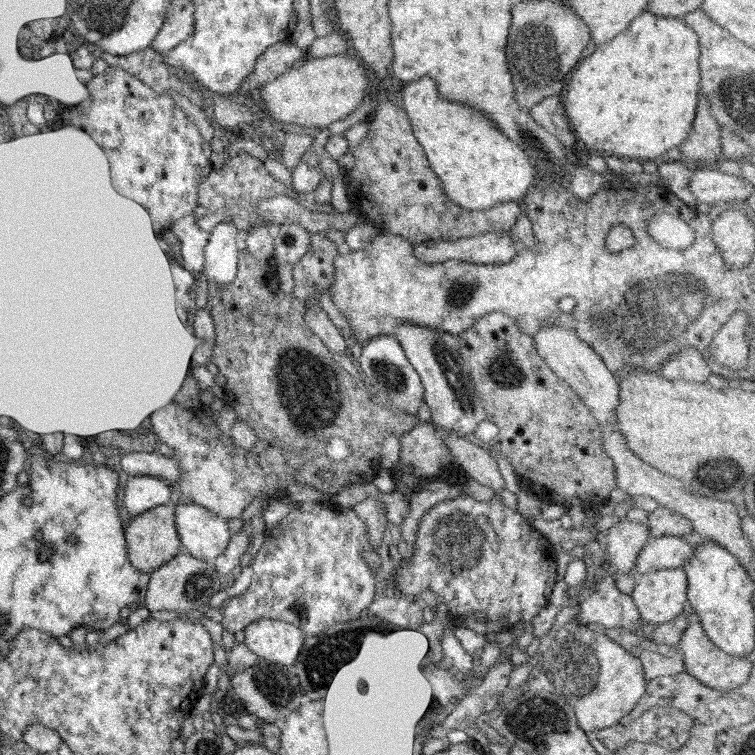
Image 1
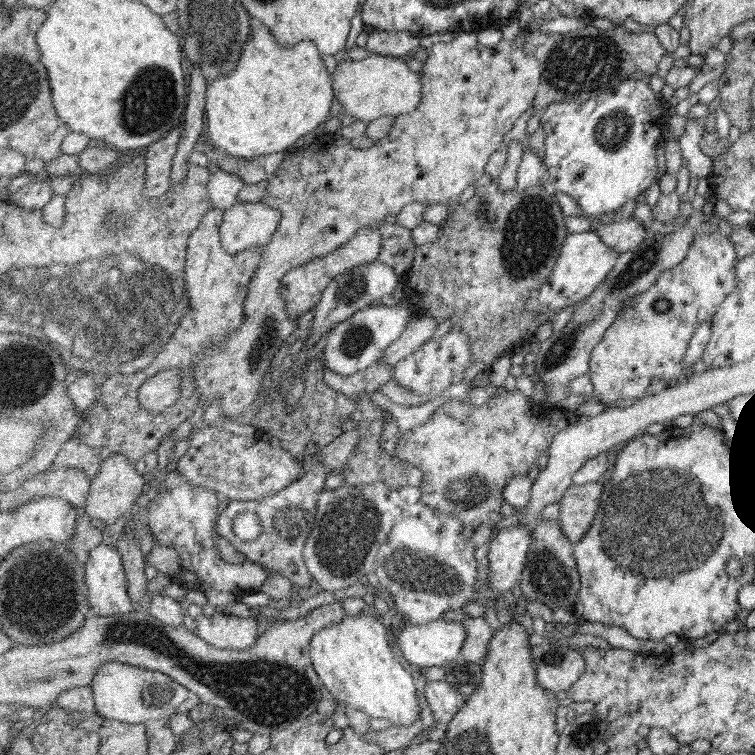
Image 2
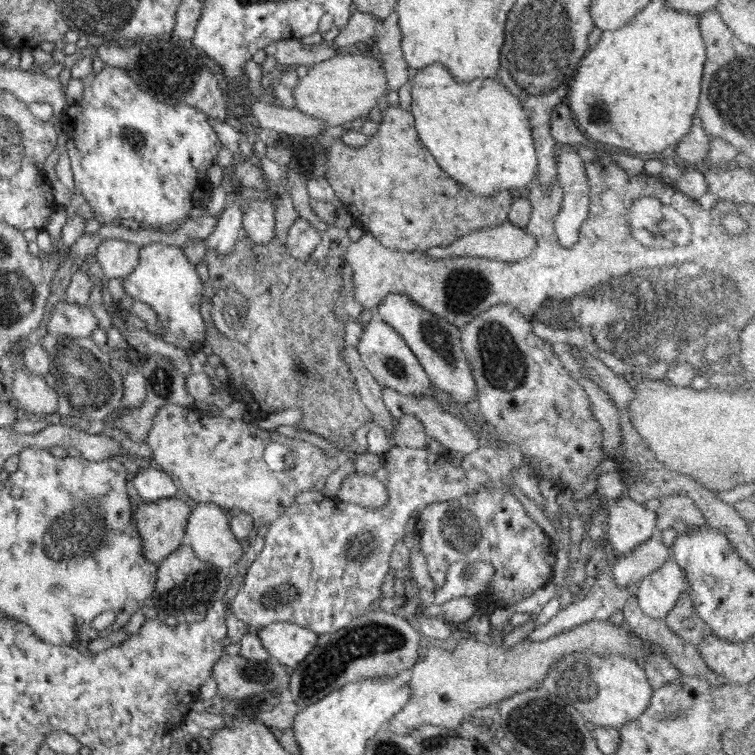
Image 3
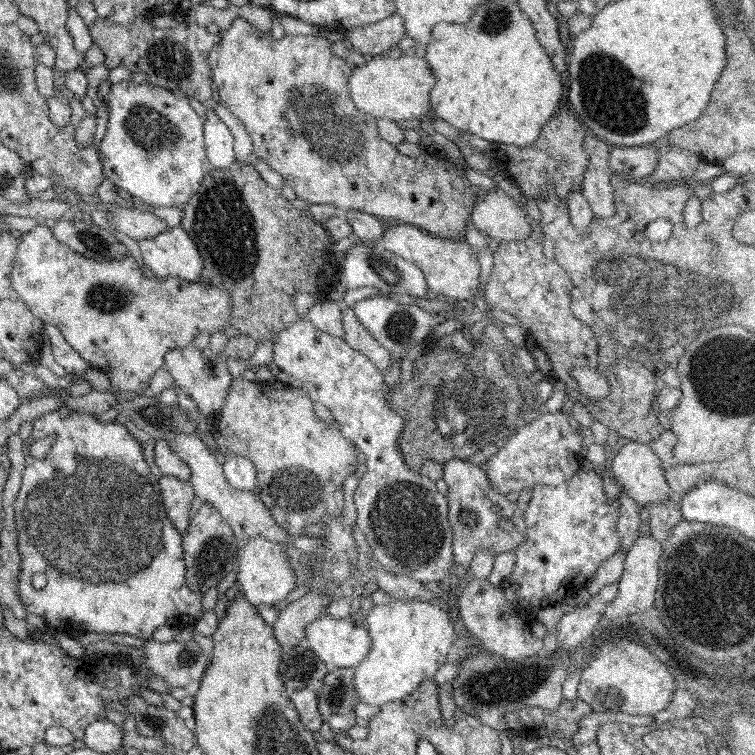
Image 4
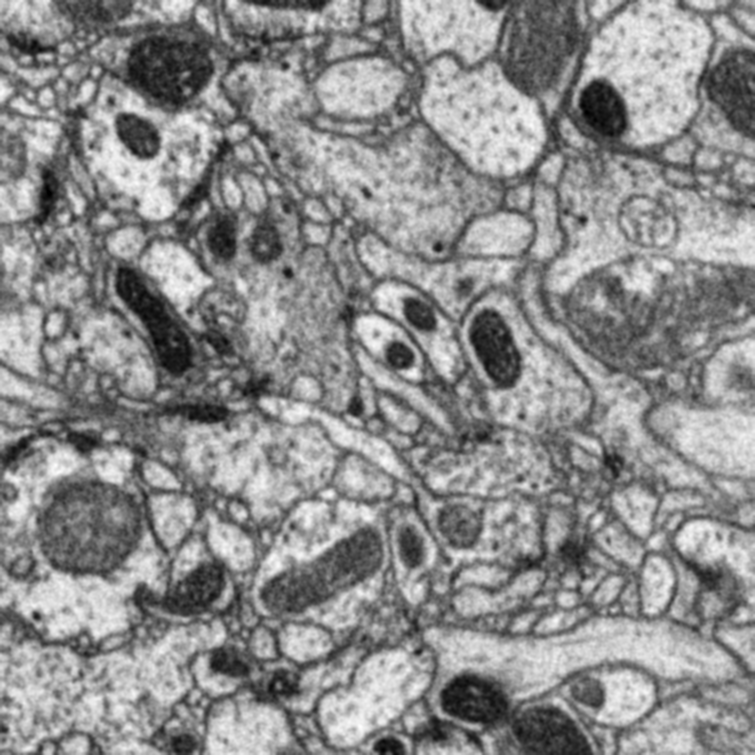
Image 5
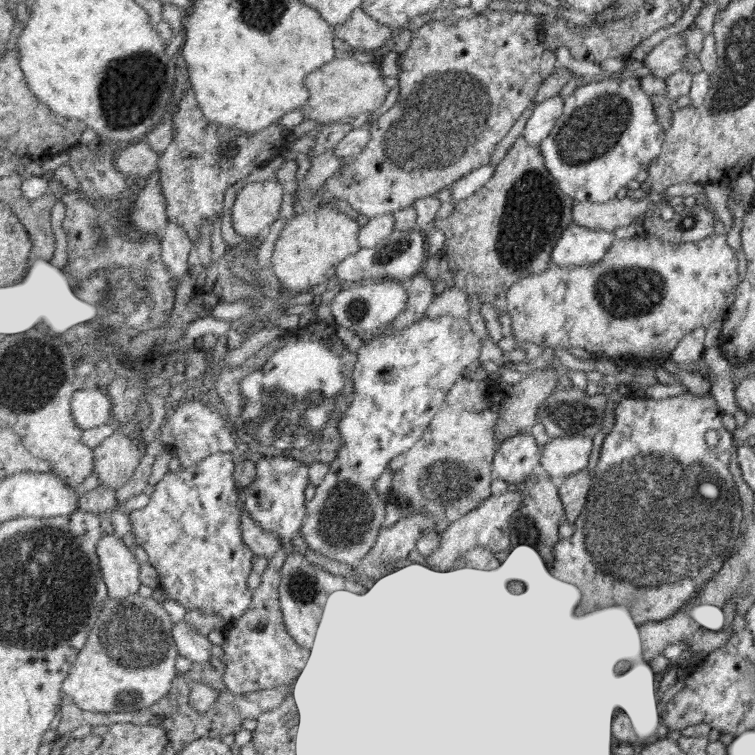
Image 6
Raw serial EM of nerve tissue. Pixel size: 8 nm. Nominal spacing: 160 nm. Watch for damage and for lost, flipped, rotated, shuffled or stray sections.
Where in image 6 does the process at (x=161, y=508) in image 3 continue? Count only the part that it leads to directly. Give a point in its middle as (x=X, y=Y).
(x=575, y=488)

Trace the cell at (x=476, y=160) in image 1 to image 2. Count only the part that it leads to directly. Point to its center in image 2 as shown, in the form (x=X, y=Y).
(x=276, y=94)

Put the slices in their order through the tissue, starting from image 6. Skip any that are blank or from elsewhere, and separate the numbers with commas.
6, 4, 2, 5, 3, 1

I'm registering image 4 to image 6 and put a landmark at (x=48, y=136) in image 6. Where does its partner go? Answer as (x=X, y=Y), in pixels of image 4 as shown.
(x=706, y=136)

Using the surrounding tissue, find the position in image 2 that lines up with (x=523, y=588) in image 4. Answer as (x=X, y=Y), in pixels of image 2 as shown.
(x=231, y=588)

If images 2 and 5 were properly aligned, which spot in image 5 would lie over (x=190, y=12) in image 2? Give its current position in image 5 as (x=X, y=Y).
(x=564, y=12)

